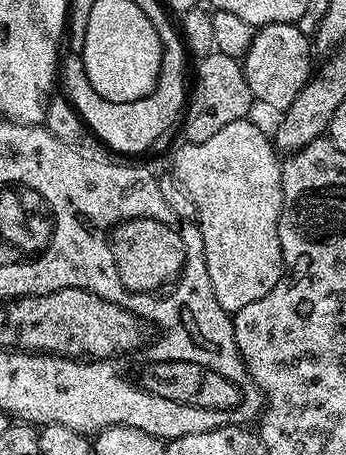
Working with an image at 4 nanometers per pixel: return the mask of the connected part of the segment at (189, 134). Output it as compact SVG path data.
M215 51L201 58L197 65L199 67L196 73L196 85L194 87L193 84L182 119L185 135L183 138L187 144L202 143L210 139L228 123L247 118L248 111L254 107L251 88L244 79L242 65L237 58Z

